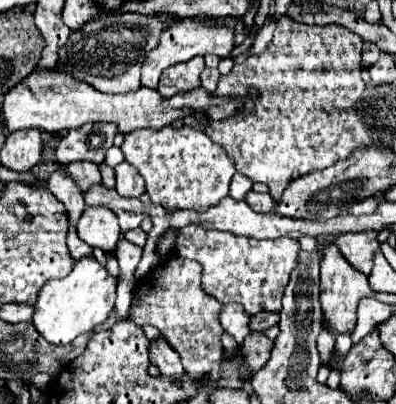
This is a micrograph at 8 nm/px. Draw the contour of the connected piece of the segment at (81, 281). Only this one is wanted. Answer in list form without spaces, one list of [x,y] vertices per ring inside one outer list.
[[[83,256],[65,278],[49,280],[43,286],[43,292],[39,292],[39,300],[35,302],[33,324],[51,344],[69,344],[79,334],[93,332],[109,318],[115,306],[115,288],[117,278],[111,276],[95,256]]]

